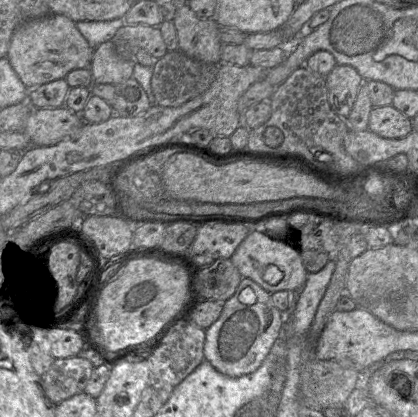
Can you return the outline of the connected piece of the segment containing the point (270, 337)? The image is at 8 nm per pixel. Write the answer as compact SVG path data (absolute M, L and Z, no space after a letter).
M242 278L234 295L224 303L218 320L206 329L204 358L223 375L237 378L255 372L286 328L286 315L272 303L271 293Z

